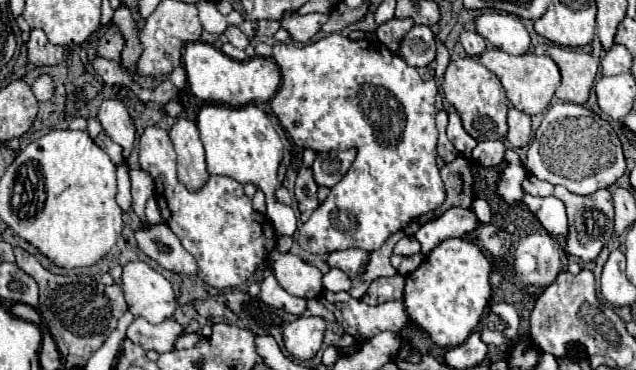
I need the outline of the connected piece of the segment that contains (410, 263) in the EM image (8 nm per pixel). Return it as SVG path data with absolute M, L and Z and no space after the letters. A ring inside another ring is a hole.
M420 252L414 254L414 256L410 256L410 258L404 258L404 256L393 253L390 258L392 266L394 266L398 274L402 274L402 276L408 276L410 272L414 272L414 270L420 266L422 260L424 260L424 256L422 256Z

